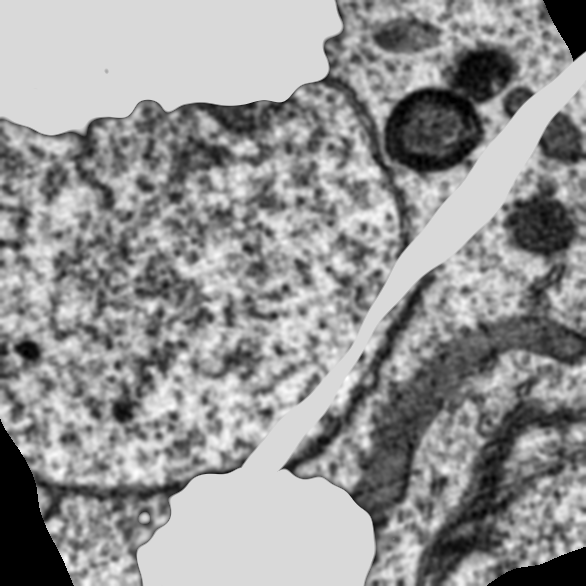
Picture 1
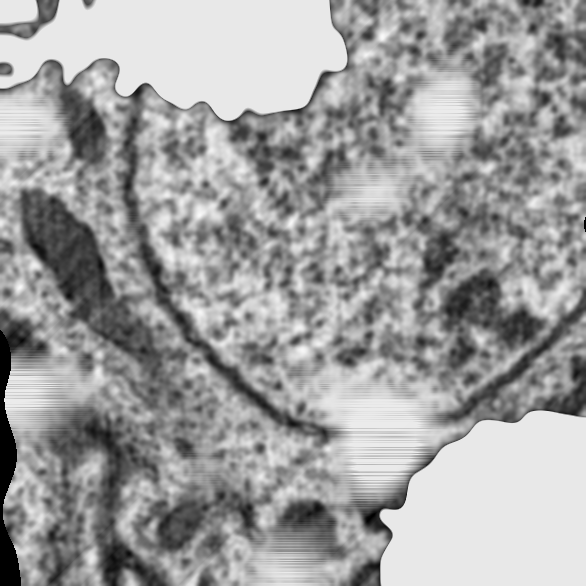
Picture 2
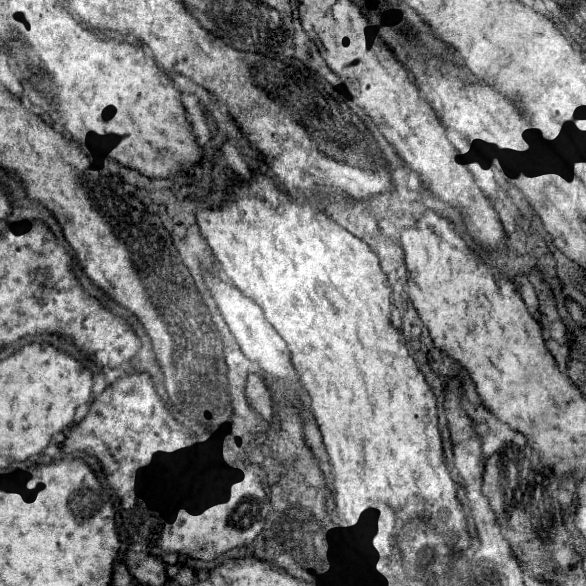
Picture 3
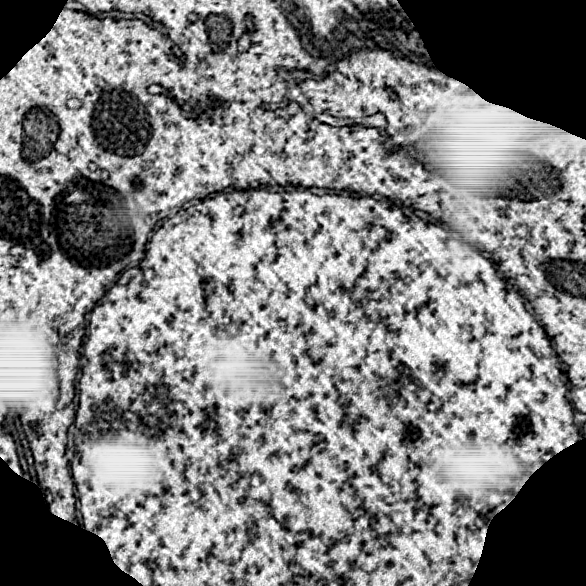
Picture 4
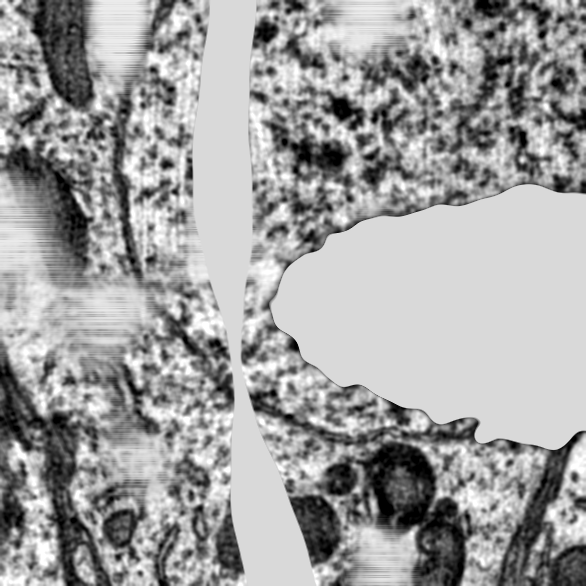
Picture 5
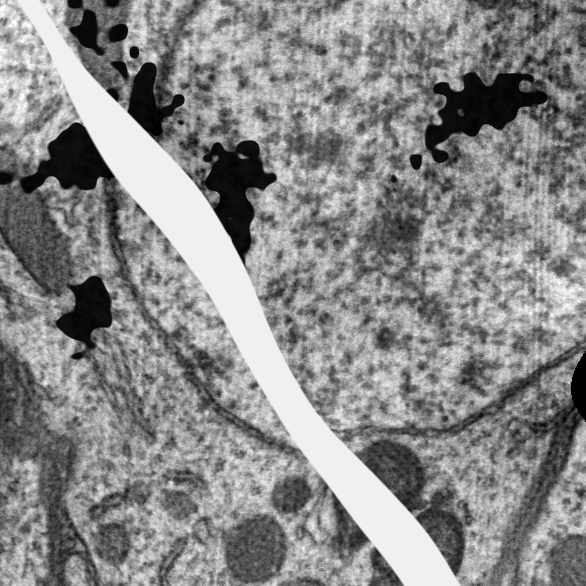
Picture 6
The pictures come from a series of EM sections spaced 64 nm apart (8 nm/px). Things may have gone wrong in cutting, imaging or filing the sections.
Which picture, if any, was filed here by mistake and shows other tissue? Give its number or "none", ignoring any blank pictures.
3

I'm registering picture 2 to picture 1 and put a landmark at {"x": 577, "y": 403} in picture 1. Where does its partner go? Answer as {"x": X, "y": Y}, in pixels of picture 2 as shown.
{"x": 121, "y": 519}

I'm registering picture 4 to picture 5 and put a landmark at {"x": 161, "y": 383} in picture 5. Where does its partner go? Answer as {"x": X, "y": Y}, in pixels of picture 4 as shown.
{"x": 305, "y": 142}

